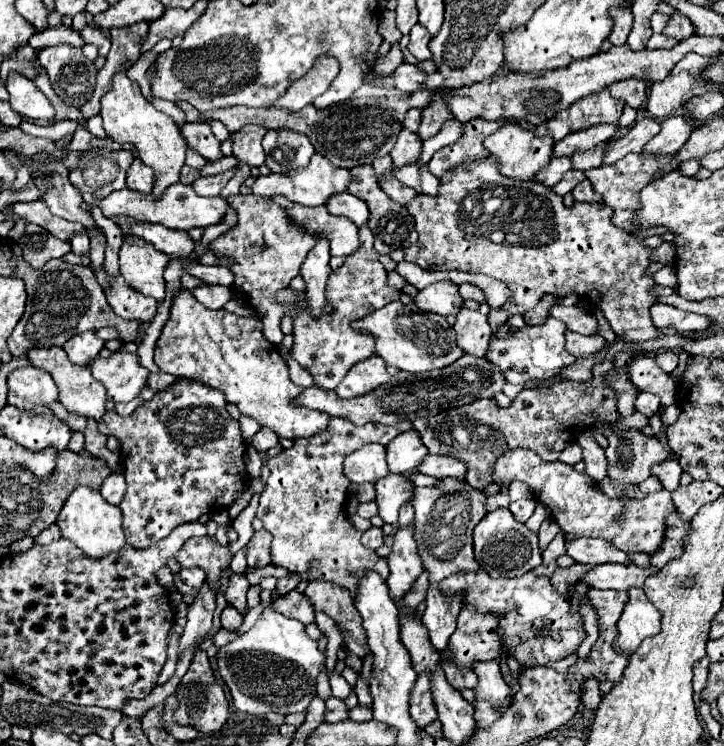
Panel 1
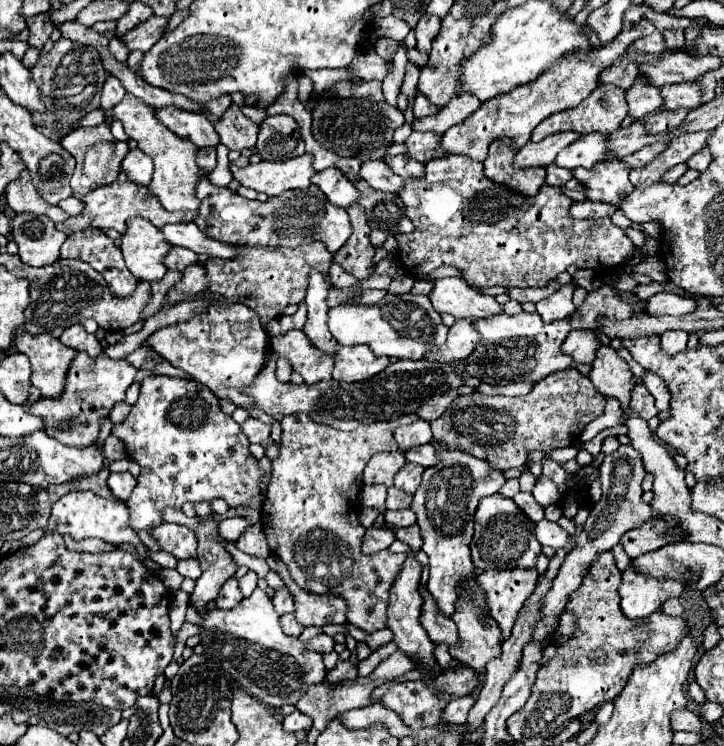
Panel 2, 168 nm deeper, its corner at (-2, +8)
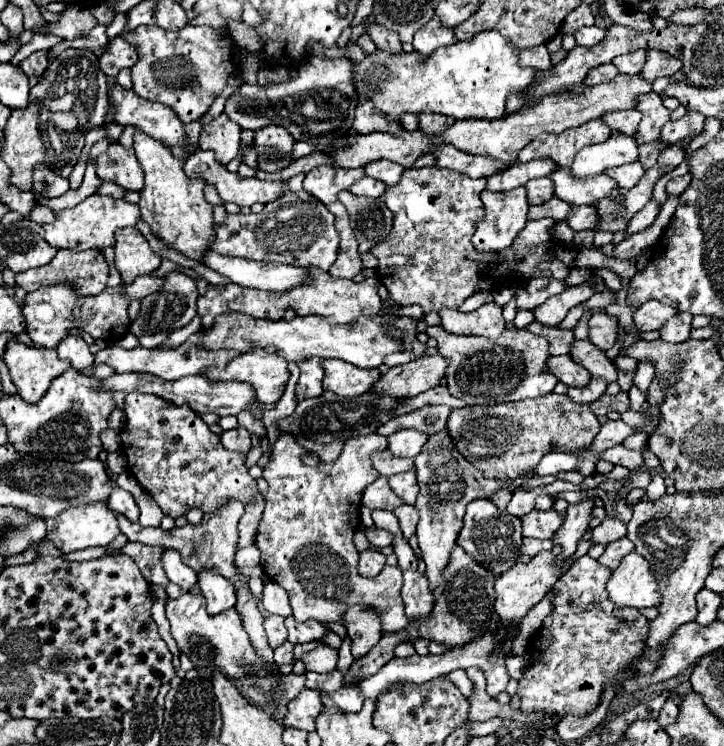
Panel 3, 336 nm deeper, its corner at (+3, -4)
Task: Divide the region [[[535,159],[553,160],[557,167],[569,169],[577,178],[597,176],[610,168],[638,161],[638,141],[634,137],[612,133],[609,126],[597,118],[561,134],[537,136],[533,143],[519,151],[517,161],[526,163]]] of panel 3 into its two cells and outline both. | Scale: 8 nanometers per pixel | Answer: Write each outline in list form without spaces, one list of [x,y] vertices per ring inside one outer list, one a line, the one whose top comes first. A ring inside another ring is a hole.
[[[597,118],[561,134],[537,136],[533,143],[519,151],[517,161],[526,163],[535,159],[548,159],[553,160],[557,167],[569,169],[580,150],[593,144],[602,144],[610,136],[612,131],[609,126]]]
[[[612,133],[602,144],[593,144],[576,154],[570,172],[577,178],[604,174],[605,170],[638,161],[638,141],[634,137]]]

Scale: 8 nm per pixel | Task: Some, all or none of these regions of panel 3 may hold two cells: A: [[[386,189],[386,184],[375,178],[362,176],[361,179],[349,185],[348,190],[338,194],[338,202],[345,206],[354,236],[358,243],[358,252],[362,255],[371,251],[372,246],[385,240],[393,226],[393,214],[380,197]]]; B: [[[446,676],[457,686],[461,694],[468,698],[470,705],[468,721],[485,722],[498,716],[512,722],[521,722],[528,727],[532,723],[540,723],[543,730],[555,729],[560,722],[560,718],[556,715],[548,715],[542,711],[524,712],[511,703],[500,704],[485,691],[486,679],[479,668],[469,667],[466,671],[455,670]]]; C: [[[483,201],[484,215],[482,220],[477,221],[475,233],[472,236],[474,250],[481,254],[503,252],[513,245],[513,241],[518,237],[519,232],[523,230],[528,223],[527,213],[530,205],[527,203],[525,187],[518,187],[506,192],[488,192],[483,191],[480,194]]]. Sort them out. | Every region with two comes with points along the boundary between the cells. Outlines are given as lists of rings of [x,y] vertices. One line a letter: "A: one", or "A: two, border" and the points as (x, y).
A: two, border (347, 191), (355, 195), (379, 198)
B: two, border (466, 671), (466, 676), (474, 684), (474, 691), (468, 699)
C: one

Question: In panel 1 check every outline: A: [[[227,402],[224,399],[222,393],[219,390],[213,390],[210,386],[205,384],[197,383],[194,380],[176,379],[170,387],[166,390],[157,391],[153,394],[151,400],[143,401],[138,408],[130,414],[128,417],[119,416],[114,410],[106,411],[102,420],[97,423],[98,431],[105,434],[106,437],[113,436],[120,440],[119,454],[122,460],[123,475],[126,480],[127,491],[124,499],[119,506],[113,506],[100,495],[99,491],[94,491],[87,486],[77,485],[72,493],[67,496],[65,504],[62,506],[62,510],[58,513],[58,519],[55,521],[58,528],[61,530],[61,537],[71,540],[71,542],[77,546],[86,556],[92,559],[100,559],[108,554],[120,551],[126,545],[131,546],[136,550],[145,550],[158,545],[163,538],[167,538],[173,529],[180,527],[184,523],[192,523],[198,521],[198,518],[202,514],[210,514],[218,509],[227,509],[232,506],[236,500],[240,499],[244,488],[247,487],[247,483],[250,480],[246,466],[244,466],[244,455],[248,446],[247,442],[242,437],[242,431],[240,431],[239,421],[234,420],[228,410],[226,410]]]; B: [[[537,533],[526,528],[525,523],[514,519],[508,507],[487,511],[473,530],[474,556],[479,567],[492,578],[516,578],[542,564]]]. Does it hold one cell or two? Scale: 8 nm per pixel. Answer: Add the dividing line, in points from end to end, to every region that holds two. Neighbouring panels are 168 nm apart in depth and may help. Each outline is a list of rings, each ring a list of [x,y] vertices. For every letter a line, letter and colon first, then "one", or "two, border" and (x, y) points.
A: two, border (119, 506), (122, 515), (122, 531), (127, 544)
B: one

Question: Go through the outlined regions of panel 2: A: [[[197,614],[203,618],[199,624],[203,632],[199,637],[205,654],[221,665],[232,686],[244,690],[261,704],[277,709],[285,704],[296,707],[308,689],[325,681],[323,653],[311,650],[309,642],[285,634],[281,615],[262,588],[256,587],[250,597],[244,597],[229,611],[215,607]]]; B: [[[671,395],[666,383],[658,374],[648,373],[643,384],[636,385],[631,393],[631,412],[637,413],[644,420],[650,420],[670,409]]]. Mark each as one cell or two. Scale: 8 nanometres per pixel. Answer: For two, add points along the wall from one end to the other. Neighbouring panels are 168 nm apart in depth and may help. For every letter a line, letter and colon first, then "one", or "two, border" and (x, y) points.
A: one
B: two, border (642, 385), (654, 399), (655, 407), (659, 411)

